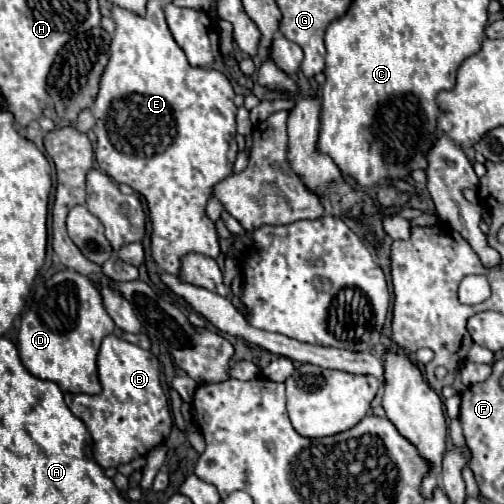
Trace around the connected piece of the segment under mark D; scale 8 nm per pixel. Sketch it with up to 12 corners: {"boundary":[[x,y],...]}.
{"boundary":[[74,269],[22,317],[20,359],[62,391],[100,393],[116,325]]}

